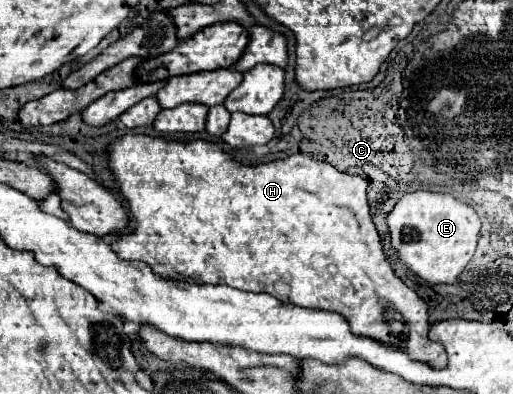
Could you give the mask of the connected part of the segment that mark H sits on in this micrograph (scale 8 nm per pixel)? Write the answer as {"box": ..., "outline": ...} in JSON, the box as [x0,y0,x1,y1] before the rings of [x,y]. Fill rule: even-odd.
{"box":[109,135,447,369],"outline":[[[125,135],[117,141],[113,141],[109,149],[109,167],[119,183],[121,193],[129,201],[131,215],[137,221],[137,229],[129,235],[121,235],[119,241],[115,241],[111,247],[113,251],[127,261],[143,261],[147,263],[153,273],[157,273],[163,279],[171,281],[187,281],[187,283],[197,283],[197,285],[231,285],[241,291],[251,291],[251,293],[269,293],[275,299],[281,299],[283,303],[293,303],[297,307],[309,307],[309,309],[323,309],[323,311],[333,311],[339,313],[343,319],[347,319],[351,333],[353,335],[365,335],[369,339],[375,339],[387,347],[401,349],[405,351],[411,359],[427,363],[433,369],[447,367],[447,355],[443,351],[443,345],[437,341],[429,339],[429,307],[427,303],[413,291],[409,289],[391,269],[383,245],[379,241],[379,233],[375,229],[375,223],[369,215],[369,203],[367,203],[367,183],[361,177],[353,177],[347,173],[337,171],[333,165],[327,161],[319,161],[309,155],[291,155],[281,161],[271,161],[263,163],[257,167],[243,167],[235,163],[227,153],[223,153],[217,145],[209,141],[191,141],[191,143],[179,143],[179,141],[165,141],[165,139],[153,139],[147,135]],[[385,313],[395,313],[395,317],[385,317]]]}

